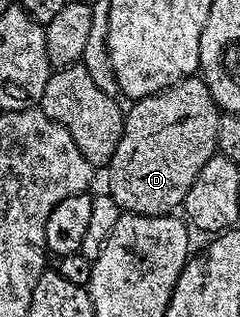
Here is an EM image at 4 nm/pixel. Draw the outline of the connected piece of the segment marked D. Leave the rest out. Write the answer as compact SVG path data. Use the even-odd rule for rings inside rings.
M200 77L179 81L157 95L136 100L130 107L133 108L125 111L123 137L107 164L107 193L121 206L122 212L130 215L168 215L176 212L185 202L187 189L191 189L195 177L199 177L199 169L203 169L203 165L218 154L217 138L222 112L211 97L211 89L207 89L205 80Z

